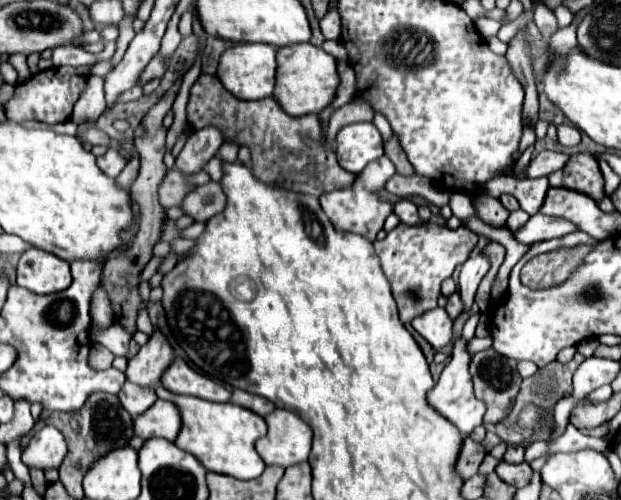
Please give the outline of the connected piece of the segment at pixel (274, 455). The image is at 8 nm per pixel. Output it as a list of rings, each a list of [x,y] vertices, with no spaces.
[[[275,409],[265,417],[267,435],[257,439],[255,449],[265,465],[289,467],[307,461],[311,451],[311,427],[289,409]]]

